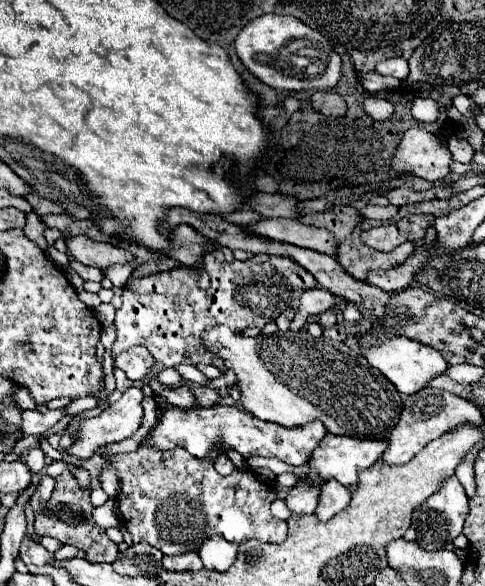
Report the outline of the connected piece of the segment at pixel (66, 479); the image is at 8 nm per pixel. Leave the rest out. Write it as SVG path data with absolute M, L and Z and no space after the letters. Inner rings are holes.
M62 472L56 478L56 488L48 500L44 514L36 516L34 530L38 536L52 536L58 538L62 544L70 544L84 550L86 558L92 562L114 562L118 556L118 546L106 536L104 528L96 526L92 518L90 490L82 490L70 472Z

